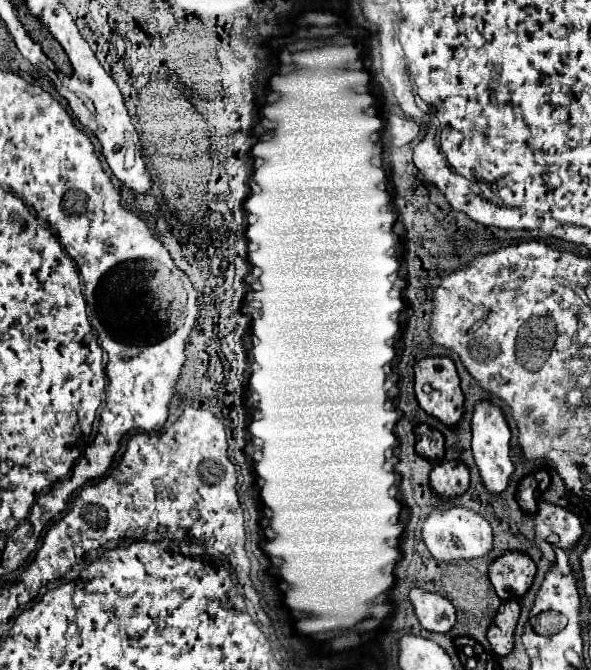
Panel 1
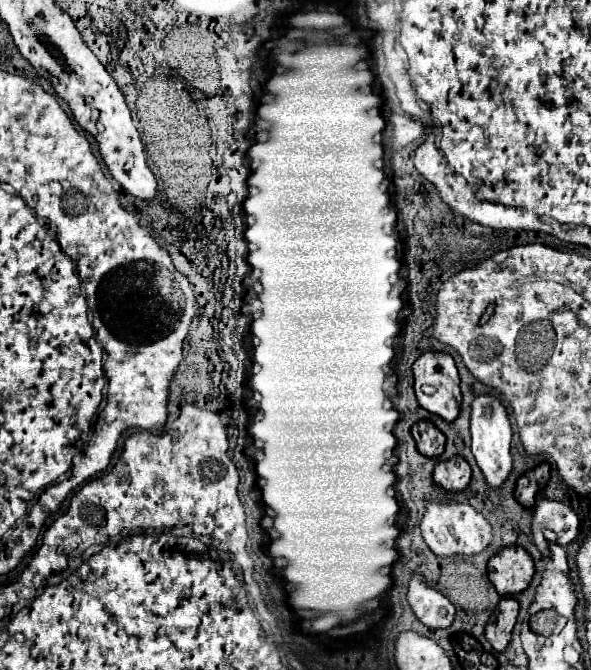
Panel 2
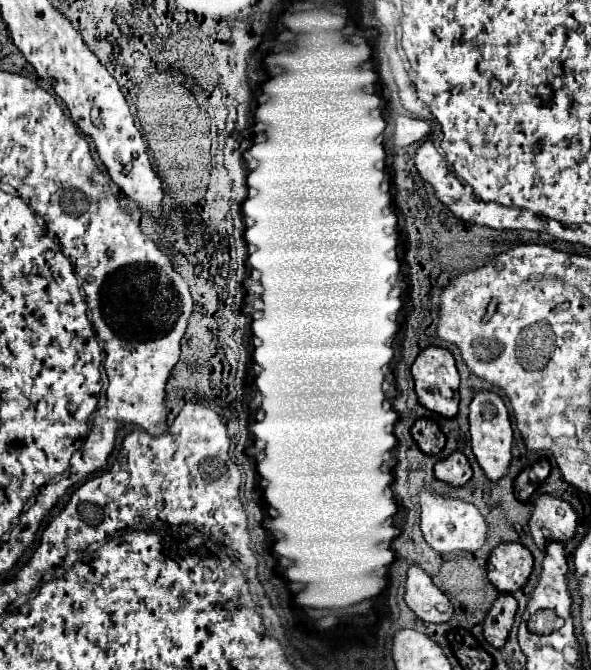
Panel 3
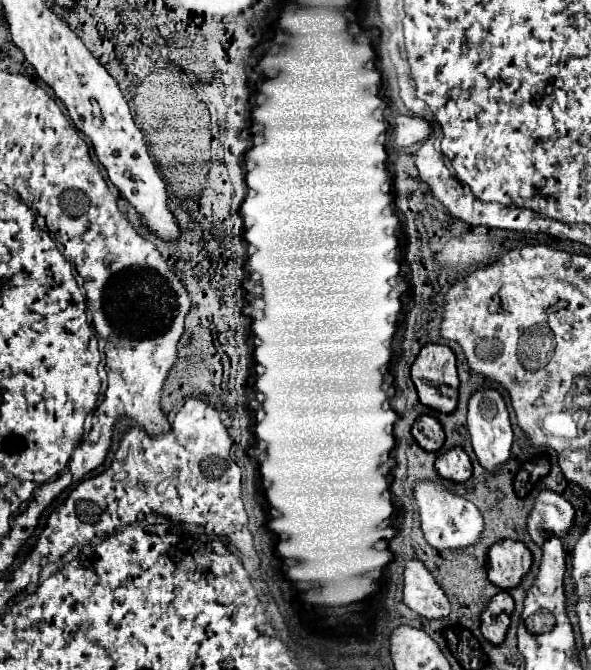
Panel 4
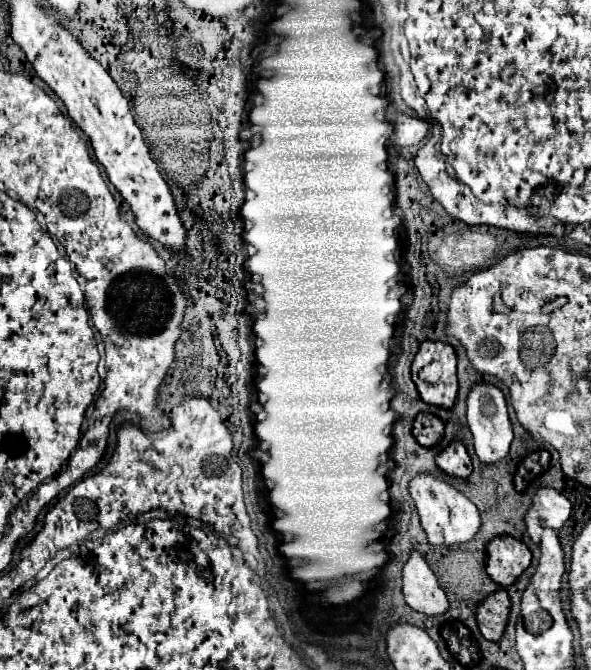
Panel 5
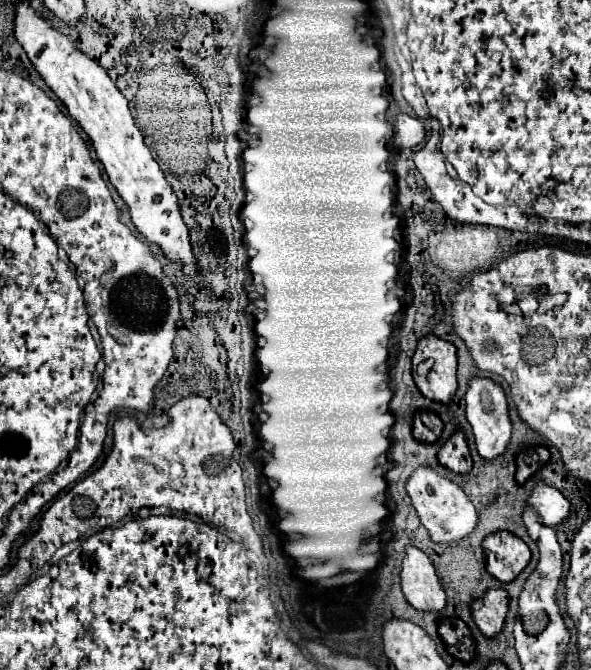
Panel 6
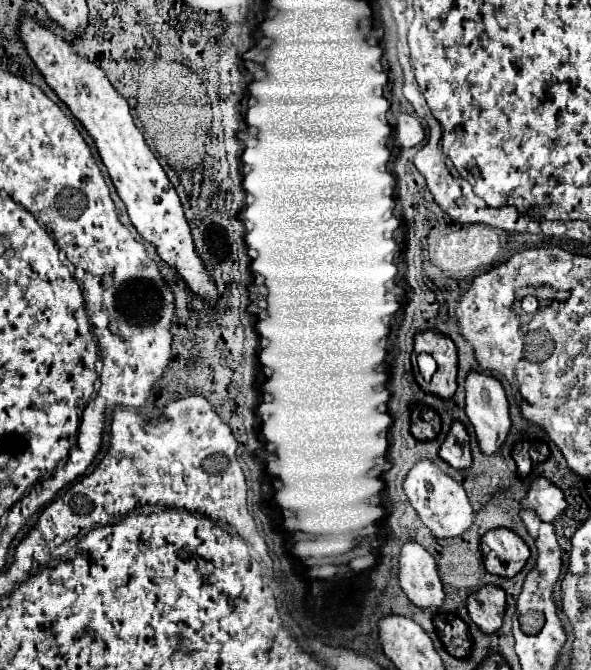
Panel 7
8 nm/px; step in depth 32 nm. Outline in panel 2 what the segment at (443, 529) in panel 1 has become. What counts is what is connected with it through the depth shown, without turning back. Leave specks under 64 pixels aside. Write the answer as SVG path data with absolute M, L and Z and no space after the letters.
M424 500L424 516L420 522L422 536L430 550L436 556L454 556L454 554L464 554L464 556L474 556L480 554L488 544L490 544L490 524L486 518L472 508L470 504L454 502L454 500Z

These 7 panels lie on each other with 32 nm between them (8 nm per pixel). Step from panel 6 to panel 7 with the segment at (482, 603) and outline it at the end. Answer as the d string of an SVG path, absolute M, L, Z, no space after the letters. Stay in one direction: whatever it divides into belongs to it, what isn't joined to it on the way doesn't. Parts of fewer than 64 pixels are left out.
M486 584L480 590L474 590L472 594L468 594L466 606L474 624L480 626L482 632L492 634L502 626L506 594L502 588L494 584Z

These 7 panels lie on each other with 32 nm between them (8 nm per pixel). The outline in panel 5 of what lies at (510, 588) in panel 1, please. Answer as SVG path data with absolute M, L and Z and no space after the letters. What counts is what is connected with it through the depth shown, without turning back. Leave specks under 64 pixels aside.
M496 536L486 544L486 572L502 586L510 586L528 568L532 554L514 536Z

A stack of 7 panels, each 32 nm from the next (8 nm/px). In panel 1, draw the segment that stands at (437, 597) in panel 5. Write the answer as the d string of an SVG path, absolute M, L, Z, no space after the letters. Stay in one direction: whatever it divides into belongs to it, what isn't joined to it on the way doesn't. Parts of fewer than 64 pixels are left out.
M414 584L408 598L422 628L430 632L448 632L448 628L452 628L452 624L456 622L456 610L444 596L422 590L418 584Z

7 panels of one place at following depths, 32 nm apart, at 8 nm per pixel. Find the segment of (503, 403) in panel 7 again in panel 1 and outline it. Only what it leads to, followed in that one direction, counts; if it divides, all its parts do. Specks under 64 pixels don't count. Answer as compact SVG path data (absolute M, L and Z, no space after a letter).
M480 400L474 406L472 414L472 452L476 466L480 468L480 476L490 492L500 494L508 486L508 478L514 472L514 464L510 458L510 428L502 408L498 408L490 400Z

